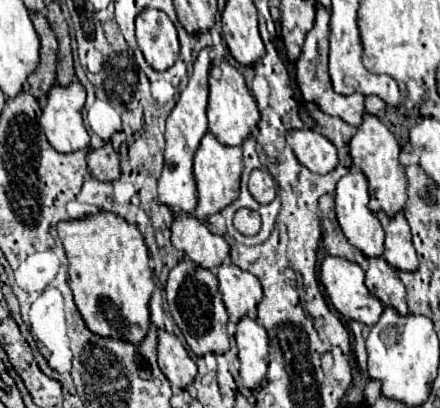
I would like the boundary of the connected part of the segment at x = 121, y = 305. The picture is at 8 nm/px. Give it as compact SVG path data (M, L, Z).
M98 212L82 220L68 220L58 224L58 236L64 244L70 262L70 288L78 312L82 314L88 330L100 338L114 338L130 344L140 344L150 328L150 298L154 292L154 272L150 268L150 254L140 230L124 218Z

